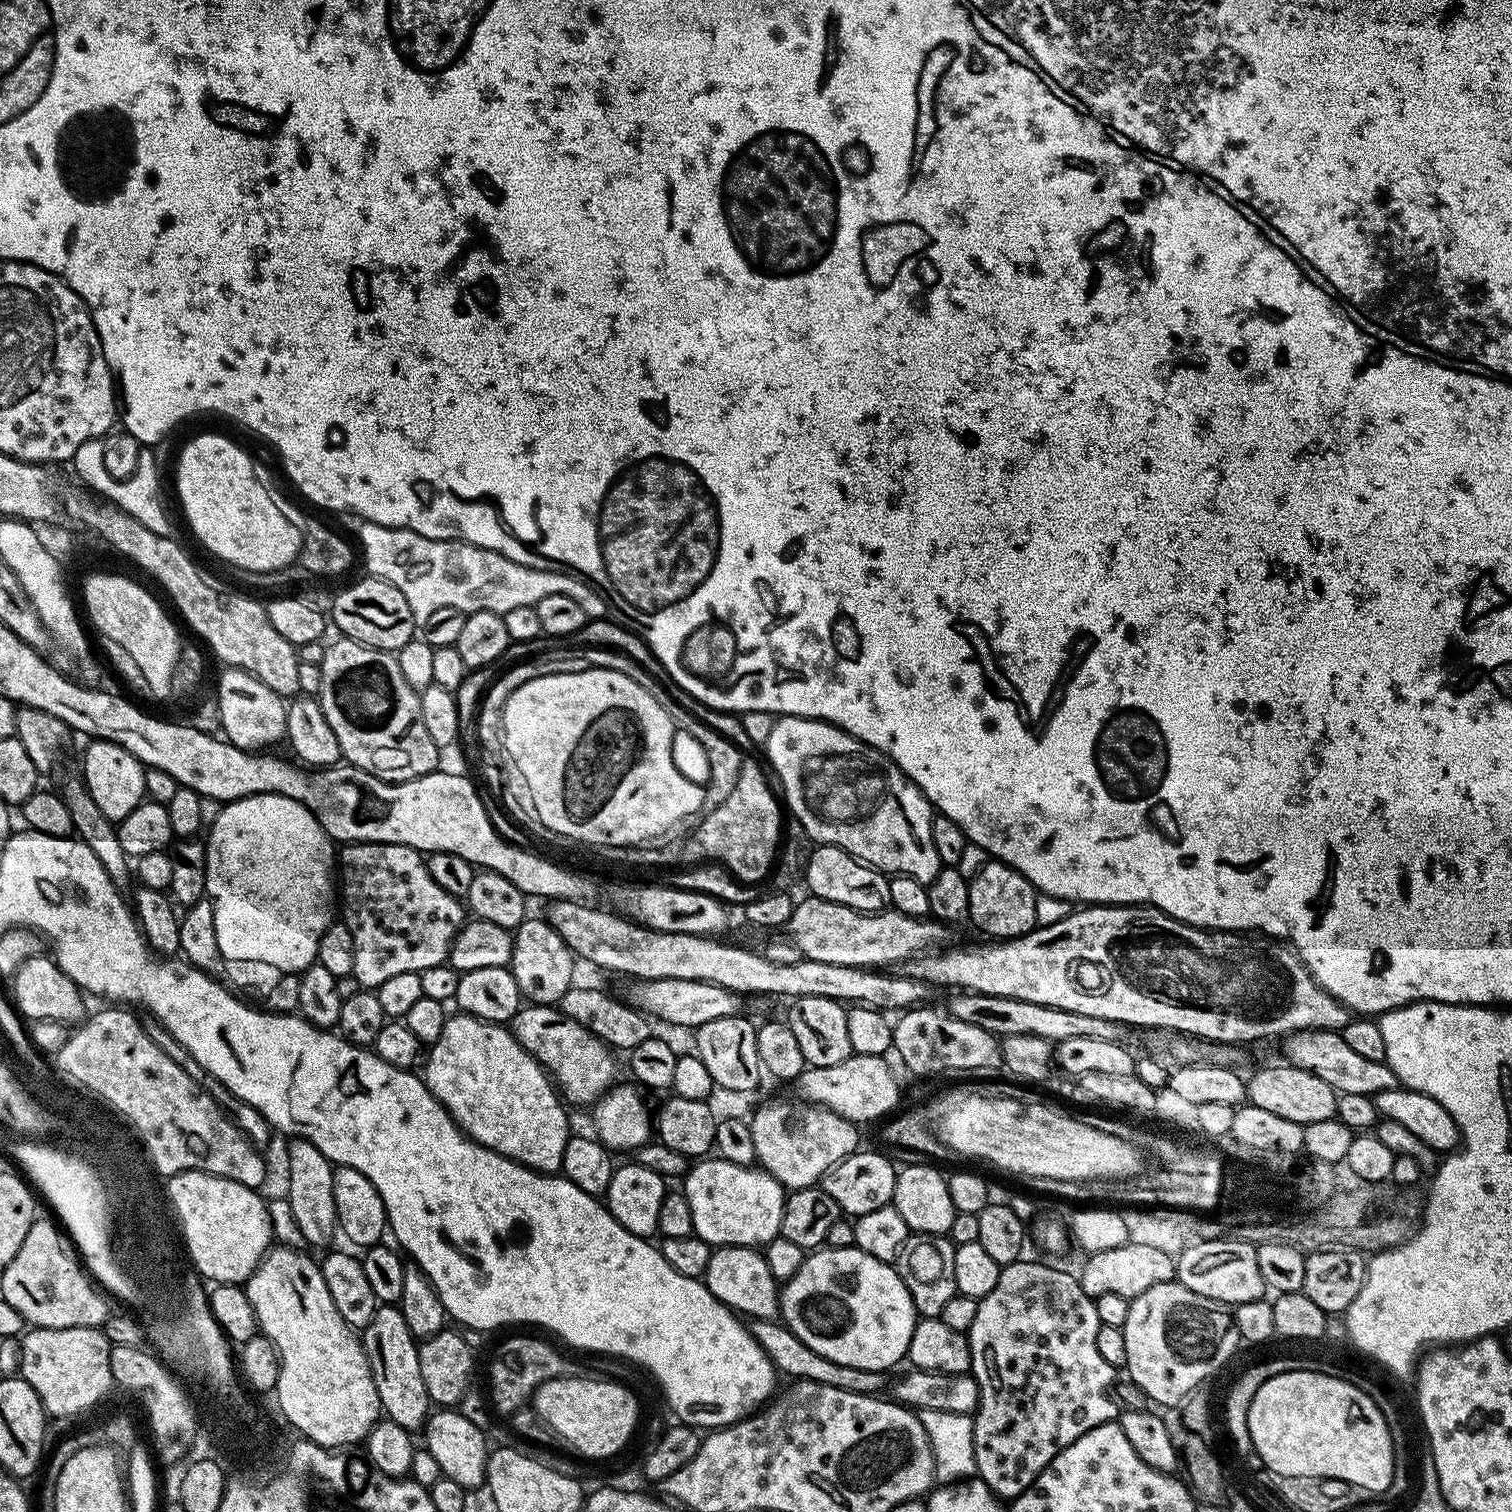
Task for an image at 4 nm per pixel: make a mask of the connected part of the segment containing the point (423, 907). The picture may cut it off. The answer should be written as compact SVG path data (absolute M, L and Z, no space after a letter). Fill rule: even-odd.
M345 844L338 852L338 900L344 903L342 923L350 926L354 938L354 970L361 989L375 990L394 974L421 972L445 963L452 939L466 920L466 908L434 878L430 878L427 859L410 846L397 844Z

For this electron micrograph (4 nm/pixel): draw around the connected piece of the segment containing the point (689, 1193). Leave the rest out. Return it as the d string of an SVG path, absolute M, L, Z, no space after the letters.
M700 1158L683 1177L682 1191L694 1214L695 1235L713 1246L766 1246L780 1235L786 1189L759 1166L735 1164L719 1158Z

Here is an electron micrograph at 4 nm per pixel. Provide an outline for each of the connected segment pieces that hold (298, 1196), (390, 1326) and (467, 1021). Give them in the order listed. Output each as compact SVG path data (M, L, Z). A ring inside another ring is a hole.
M293 1139L288 1148L288 1193L286 1199L290 1210L294 1210L294 1222L298 1222L298 1230L302 1230L305 1245L328 1244L332 1235L337 1235L336 1207L334 1206L334 1165L331 1160L314 1146L309 1140Z
M380 1304L376 1317L362 1329L362 1343L383 1415L398 1422L398 1426L406 1431L419 1433L430 1415L430 1401L426 1382L422 1382L422 1370L418 1366L418 1340L412 1335L399 1307Z
M463 1014L449 1015L446 1026L442 1026L442 1038L438 1038L438 1042L431 1044L429 1052L432 1053L428 1056L428 1065L425 1066L424 1072L422 1071L422 1079L434 1094L436 1101L449 1112L452 1116L452 1120L462 1129L468 1139L478 1142L487 1148L492 1148L498 1154L502 1154L514 1162L525 1164L526 1167L533 1168L536 1172L556 1174L563 1169L566 1142L570 1135L568 1116L564 1113L565 1105L562 1103L561 1097L558 1095L557 1089L554 1087L553 1081L550 1079L549 1073L546 1071L544 1065L539 1064L539 1062L512 1037L511 1031L509 1031L504 1024L491 1024L489 1020L479 1020L476 1016L466 1016Z

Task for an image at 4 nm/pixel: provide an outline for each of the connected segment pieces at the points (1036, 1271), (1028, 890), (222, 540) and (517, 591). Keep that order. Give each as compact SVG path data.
M1021 1258L1015 1260L1013 1264L1005 1264L1001 1267L1000 1277L990 1290L990 1294L979 1297L978 1315L974 1317L974 1326L966 1333L968 1345L970 1346L970 1358L972 1367L970 1375L978 1382L980 1391L980 1401L972 1416L972 1425L974 1426L974 1458L976 1459L976 1476L983 1480L986 1486L997 1498L1003 1498L1011 1502L1017 1496L1023 1494L1033 1482L1038 1478L1040 1471L1048 1465L1051 1460L1057 1456L1063 1448L1070 1446L1082 1434L1094 1430L1094 1426L1102 1426L1115 1421L1118 1416L1118 1407L1112 1401L1112 1383L1118 1376L1118 1370L1098 1354L1098 1330L1100 1329L1100 1319L1096 1309L1095 1299L1087 1296L1082 1290L1079 1279L1068 1272L1063 1272L1060 1268L1051 1268L1048 1264L1039 1264L1036 1260L1027 1260Z
M988 862L980 868L980 873L969 879L970 910L968 920L976 928L985 932L985 937L997 941L1012 940L1015 936L1025 936L1037 927L1036 897L1038 895L1029 880L1009 864Z
M208 432L205 436L196 436L180 452L180 461L176 464L176 492L180 495L180 504L184 507L184 516L188 519L188 524L192 527L192 532L217 556L220 560L225 560L228 564L233 564L236 568L241 568L244 572L280 572L283 568L288 568L291 564L297 563L300 555L300 547L304 541L304 534L299 523L295 524L282 509L276 505L274 497L268 493L268 488L256 477L256 468L252 465L252 460L235 444L232 440L227 440L224 436L215 436Z
M367 522L359 526L360 544L364 547L364 564L369 568L367 571L402 590L402 598L410 602L412 617L416 619L417 625L424 625L430 614L435 614L446 606L454 606L454 610L462 610L466 614L482 610L503 614L515 610L517 606L535 606L550 594L566 594L566 598L574 598L574 602L582 606L589 619L605 619L609 615L608 604L598 594L594 594L592 588L561 572L543 572L537 568L527 568L518 562L510 562L510 558L494 550L479 548L464 540L435 540L412 532L409 528L387 528L381 524Z

